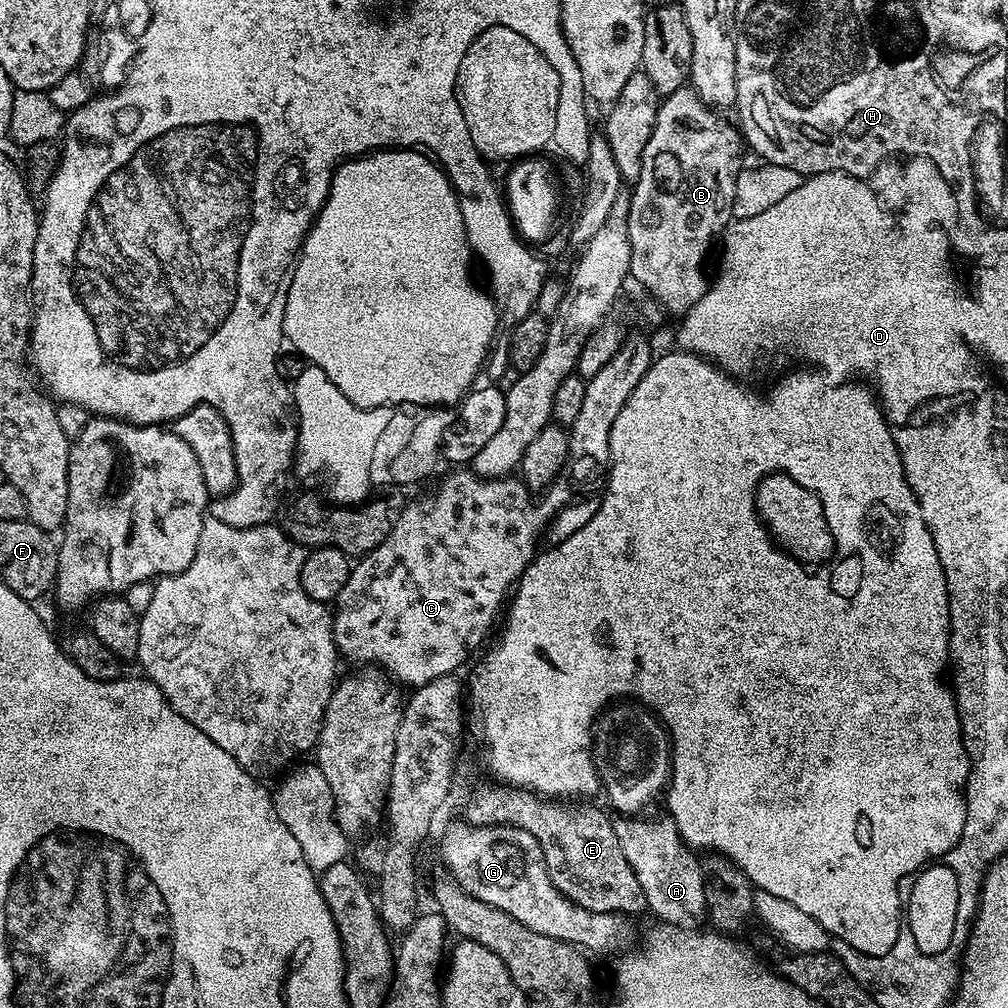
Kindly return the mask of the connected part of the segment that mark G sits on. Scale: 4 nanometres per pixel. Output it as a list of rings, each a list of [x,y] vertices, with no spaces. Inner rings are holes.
[[[459,822],[452,824],[444,832],[444,841],[440,844],[440,852],[444,855],[444,864],[453,880],[460,884],[474,898],[518,918],[524,926],[538,934],[546,934],[546,938],[558,938],[567,944],[579,946],[585,953],[616,952],[624,948],[632,940],[632,928],[623,915],[614,912],[591,912],[566,898],[554,886],[548,873],[546,858],[542,854],[542,846],[534,834],[525,828],[517,828],[507,824],[470,824]]]

